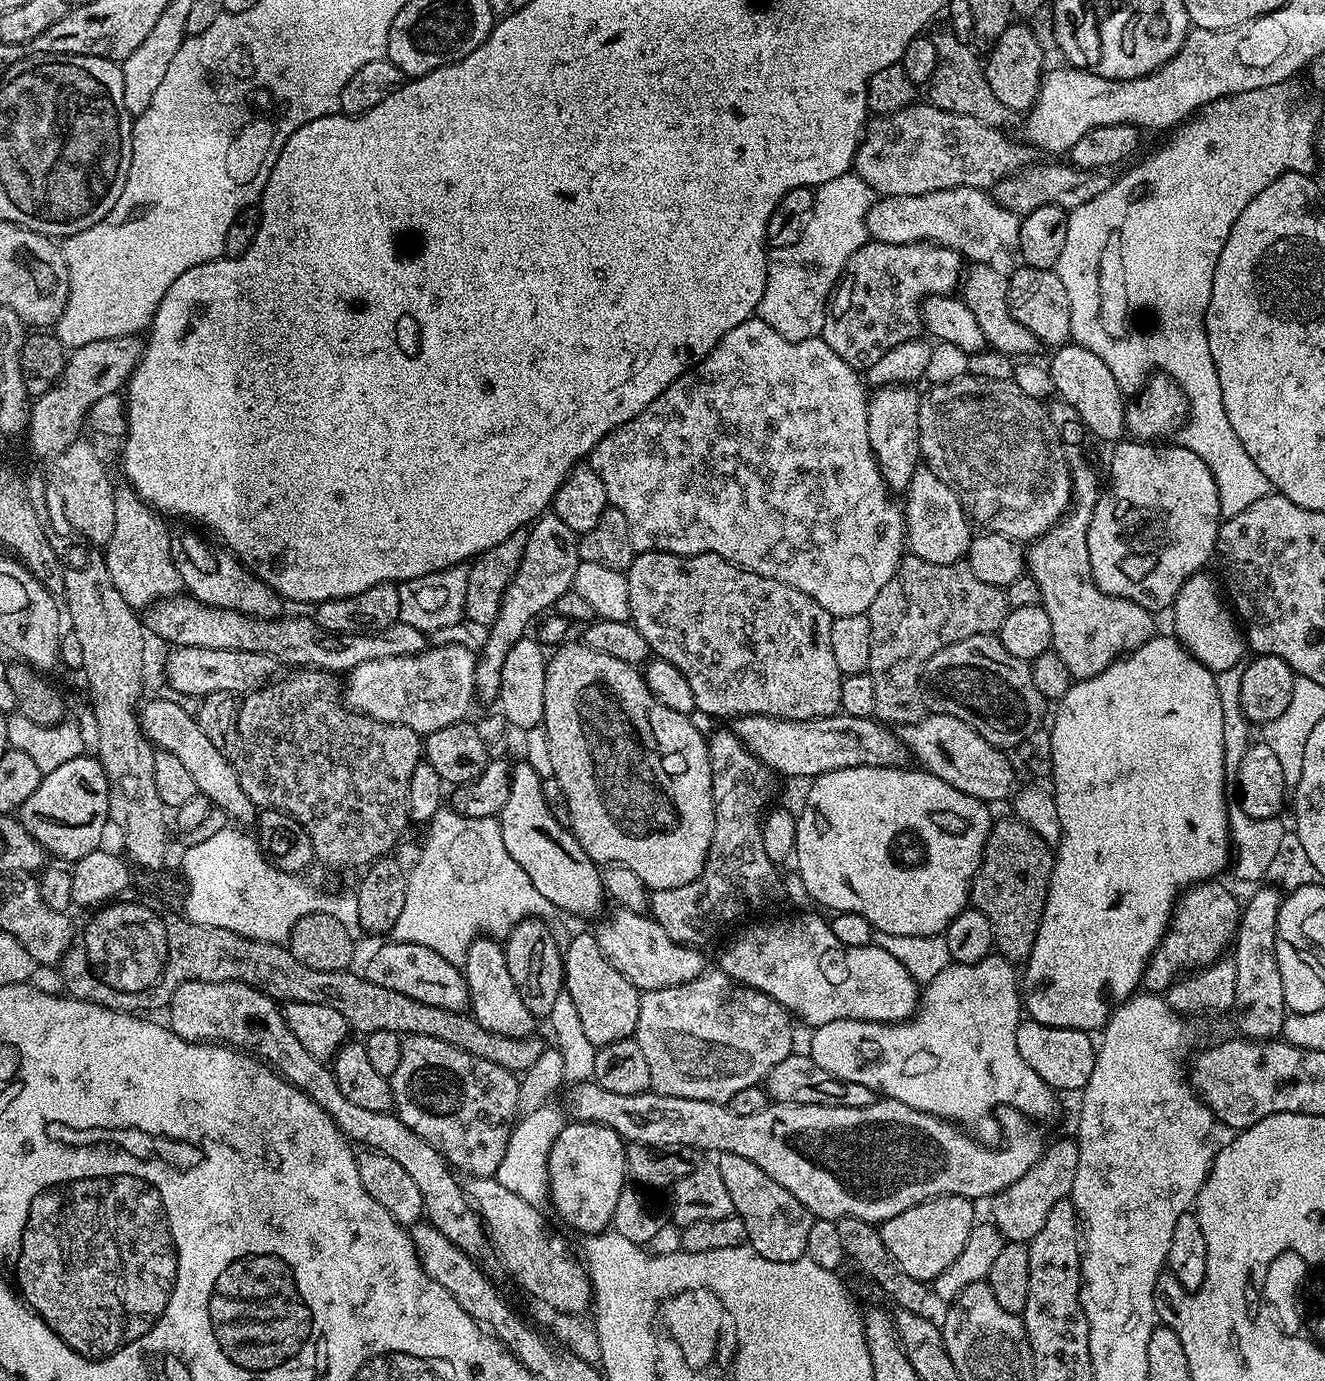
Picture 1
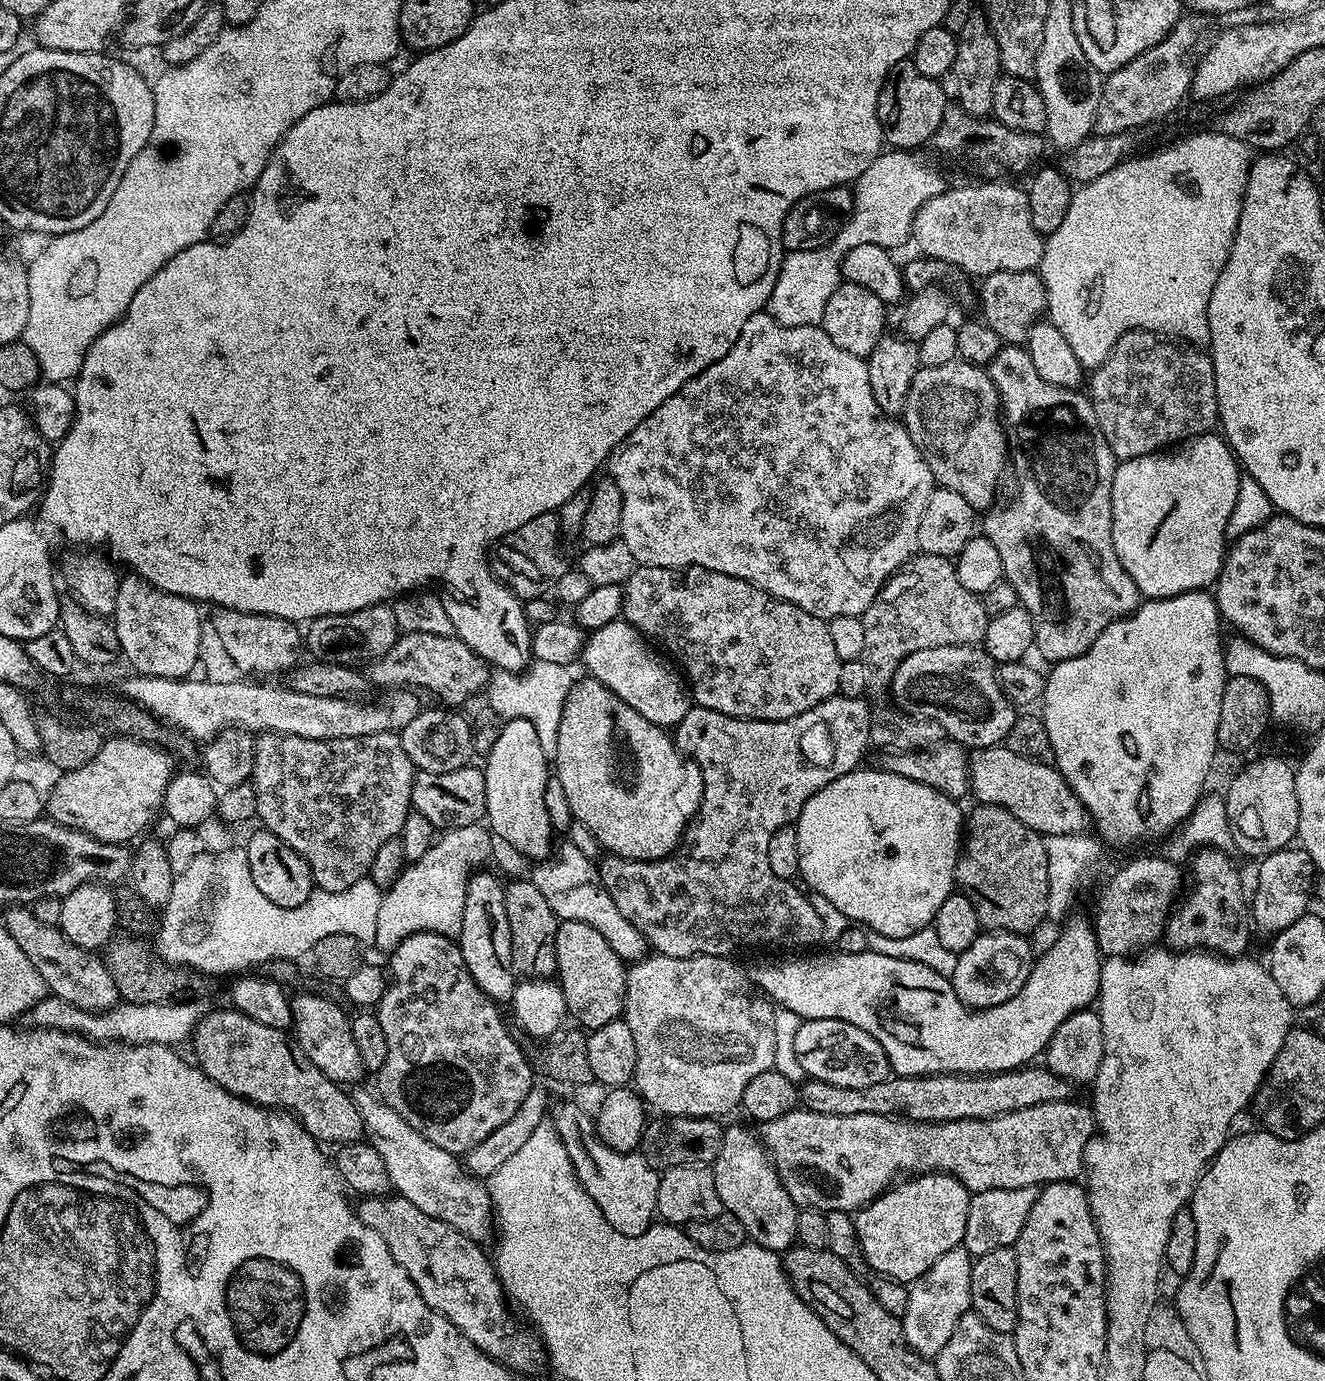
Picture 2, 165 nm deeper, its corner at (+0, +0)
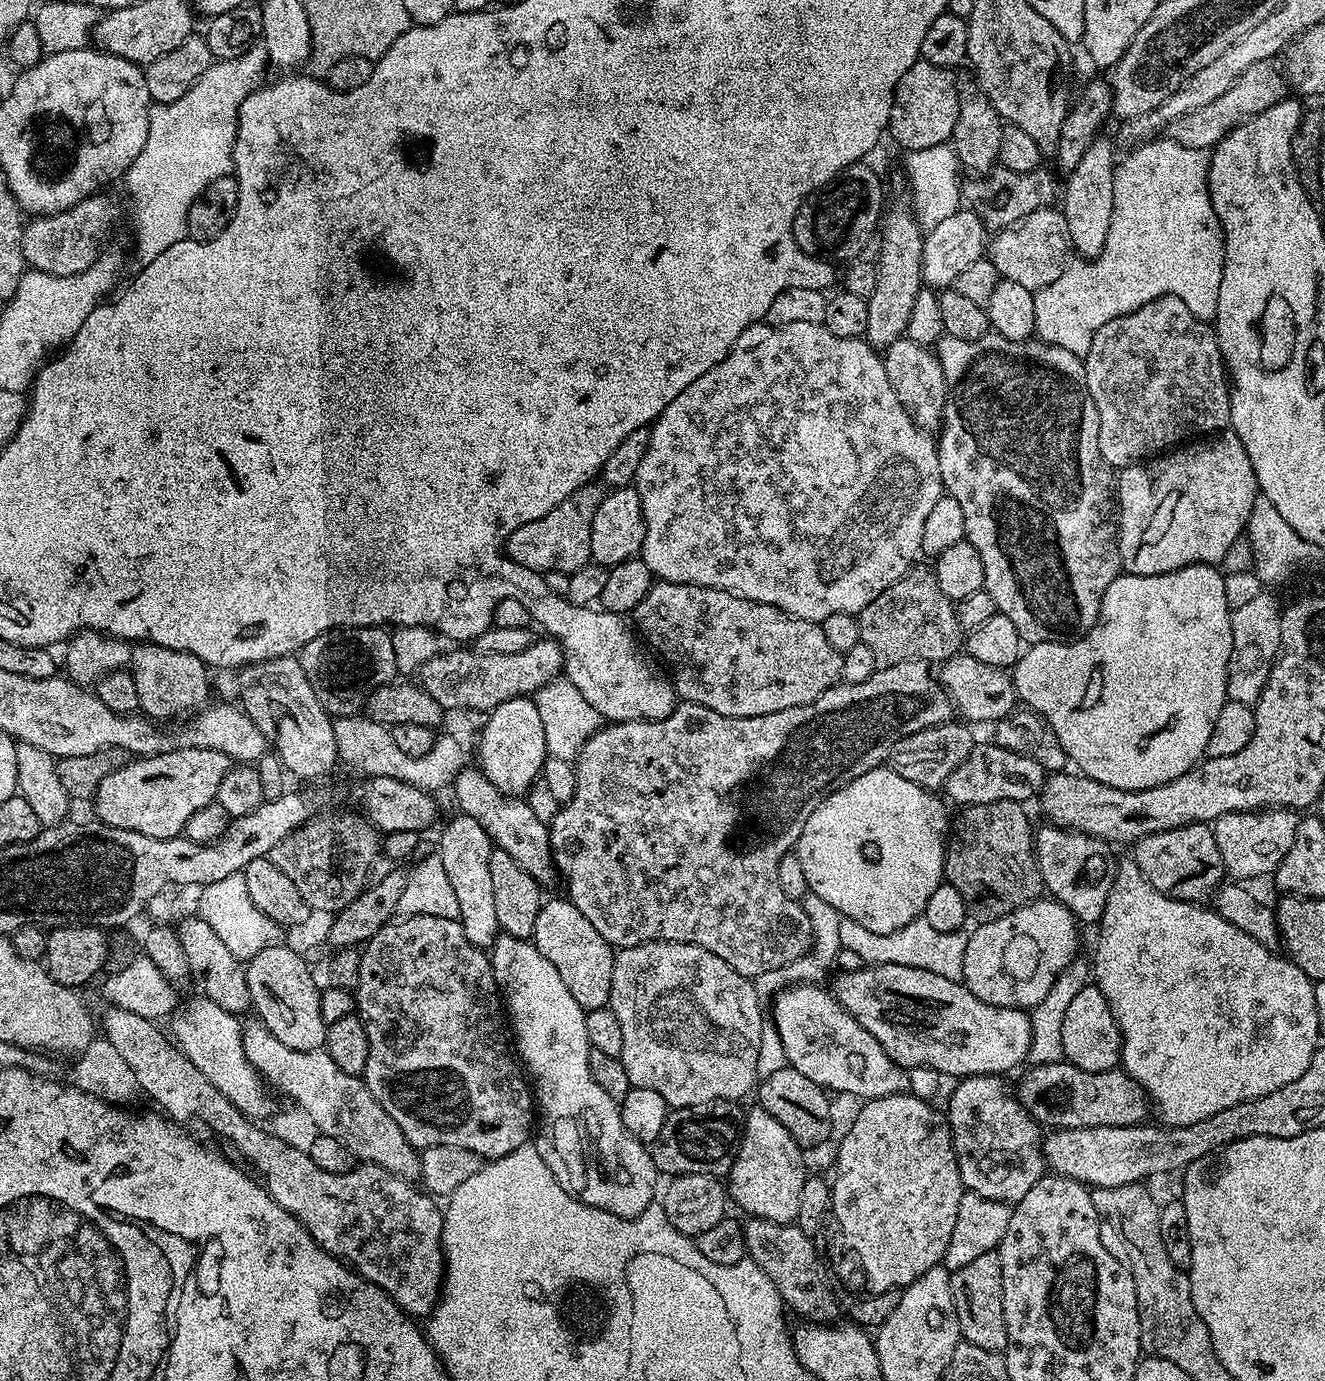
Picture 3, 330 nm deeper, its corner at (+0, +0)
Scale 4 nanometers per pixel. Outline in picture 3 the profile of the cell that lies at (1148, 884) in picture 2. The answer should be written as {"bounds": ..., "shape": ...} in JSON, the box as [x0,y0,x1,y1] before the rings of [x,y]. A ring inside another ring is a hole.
{"bounds":[1034,822,1117,925],"shape":[[[1051,822],[1045,823],[1043,826],[1045,828],[1037,827],[1035,829],[1034,851],[1047,895],[1060,904],[1065,904],[1081,925],[1099,925],[1106,906],[1106,898],[1110,898],[1110,886],[1114,886],[1117,861],[1111,860],[1113,849],[1107,840],[1100,840],[1097,836],[1074,832],[1071,828],[1057,828]]]}

